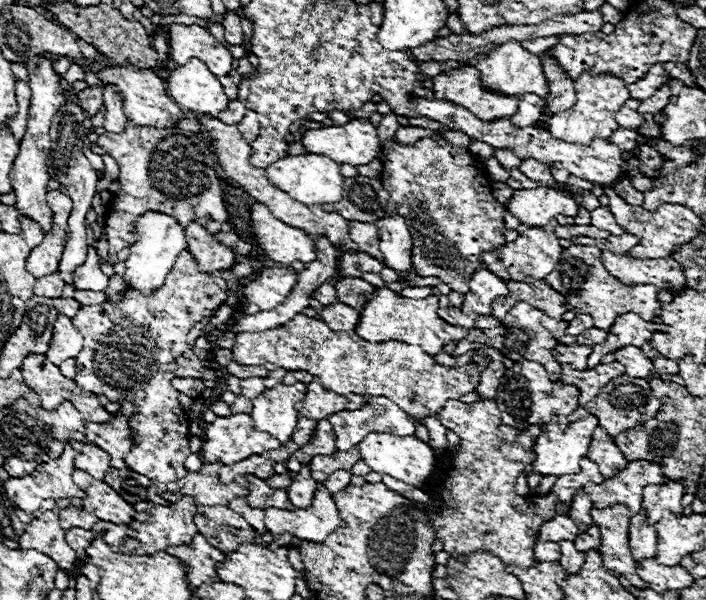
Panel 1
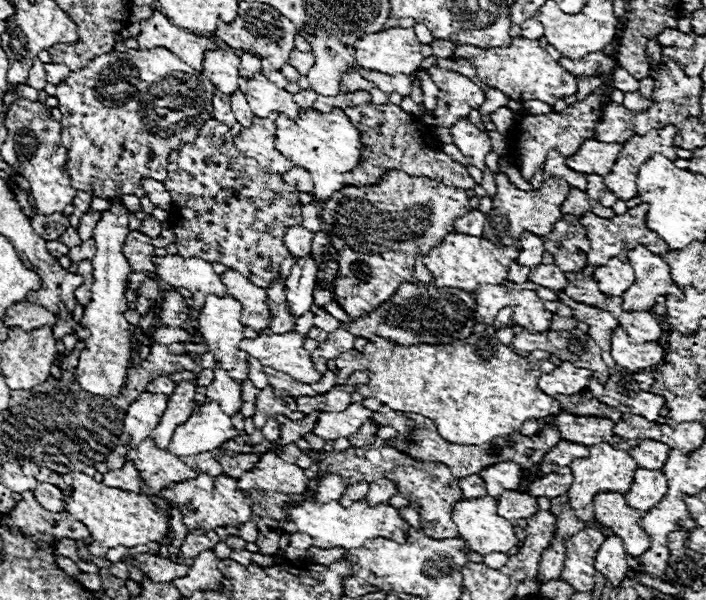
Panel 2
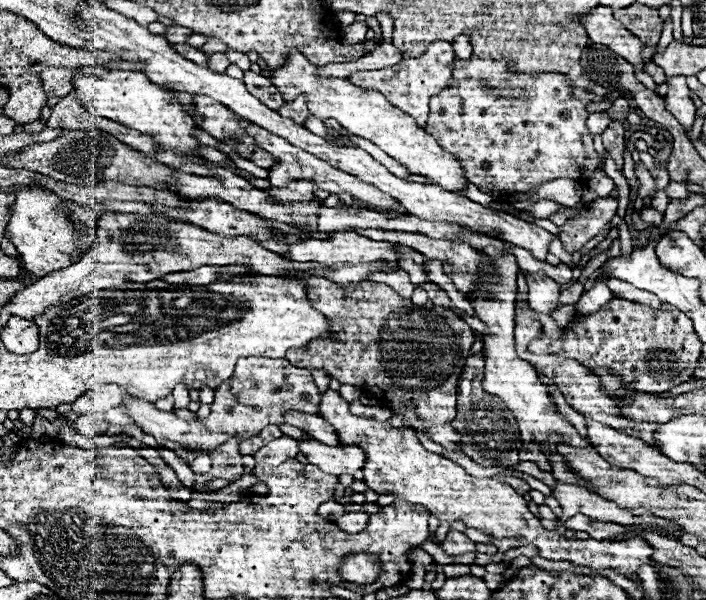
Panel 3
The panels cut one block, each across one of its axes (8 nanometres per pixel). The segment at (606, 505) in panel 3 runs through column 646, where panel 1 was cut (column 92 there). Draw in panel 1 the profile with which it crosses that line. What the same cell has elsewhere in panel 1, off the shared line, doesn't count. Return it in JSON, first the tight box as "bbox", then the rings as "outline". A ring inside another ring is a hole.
{"bbox":[60,506,96,530],"outline":[[[68,506],[64,510],[60,510],[60,522],[62,522],[62,528],[68,530],[68,528],[92,528],[92,524],[96,522],[96,516],[84,512],[82,508],[74,508],[74,506]]]}

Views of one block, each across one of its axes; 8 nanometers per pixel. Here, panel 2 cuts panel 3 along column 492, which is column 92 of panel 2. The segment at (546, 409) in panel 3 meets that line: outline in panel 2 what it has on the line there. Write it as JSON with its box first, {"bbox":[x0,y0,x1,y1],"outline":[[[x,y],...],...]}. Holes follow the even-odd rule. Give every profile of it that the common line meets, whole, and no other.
{"bbox":[76,198,132,396],"outline":[[[118,198],[110,200],[110,210],[102,212],[100,224],[94,228],[94,240],[96,240],[96,254],[92,258],[94,268],[94,282],[92,282],[92,300],[84,310],[84,316],[80,324],[90,330],[90,338],[86,340],[86,346],[80,350],[78,366],[76,366],[76,382],[82,390],[96,394],[96,396],[120,396],[120,388],[124,386],[128,364],[130,362],[130,324],[124,318],[124,312],[128,310],[128,300],[124,296],[126,290],[126,276],[132,272],[128,266],[128,260],[122,254],[124,240],[128,236],[128,212],[124,206],[120,206]]]}

